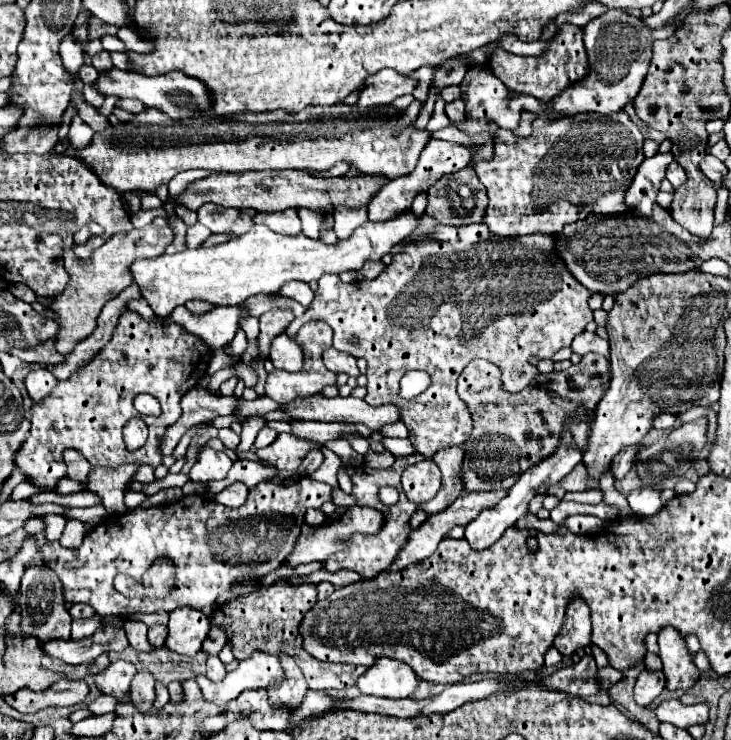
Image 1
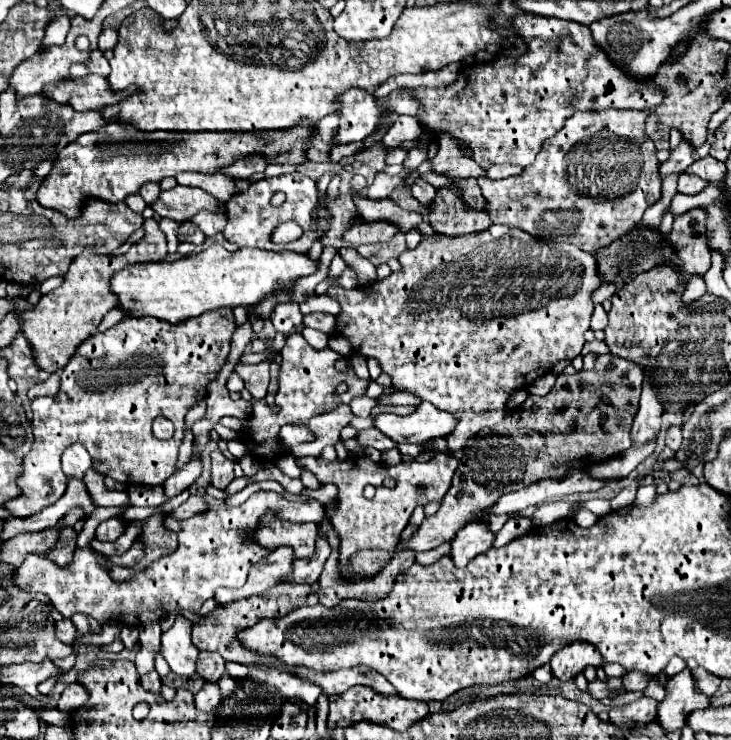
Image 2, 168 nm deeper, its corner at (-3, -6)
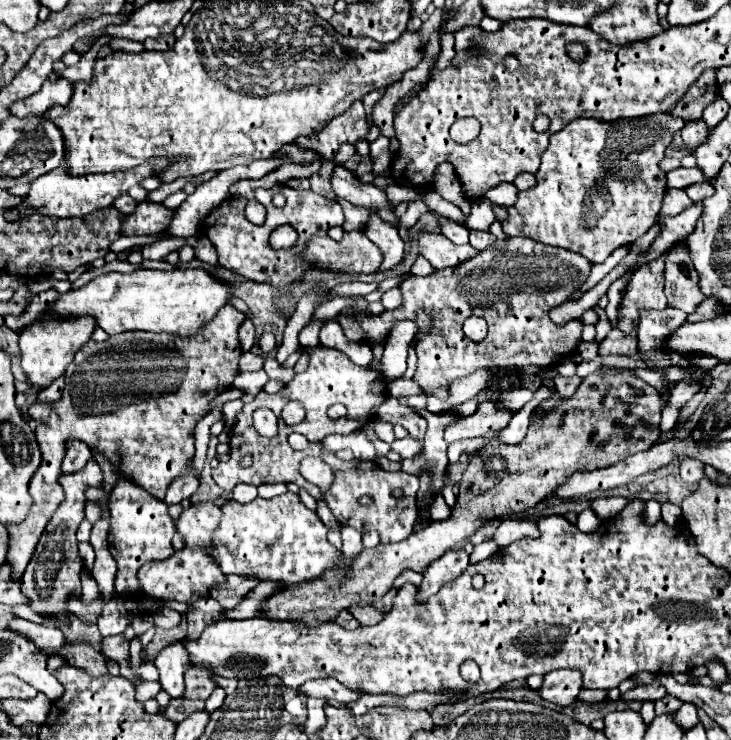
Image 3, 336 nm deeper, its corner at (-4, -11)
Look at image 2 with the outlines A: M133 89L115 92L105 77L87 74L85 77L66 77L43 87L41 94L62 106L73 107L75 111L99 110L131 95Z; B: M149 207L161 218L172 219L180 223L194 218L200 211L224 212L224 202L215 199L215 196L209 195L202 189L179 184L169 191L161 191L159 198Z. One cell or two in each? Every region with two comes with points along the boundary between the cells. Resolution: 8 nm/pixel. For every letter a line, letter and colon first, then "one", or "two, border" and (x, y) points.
A: one
B: one

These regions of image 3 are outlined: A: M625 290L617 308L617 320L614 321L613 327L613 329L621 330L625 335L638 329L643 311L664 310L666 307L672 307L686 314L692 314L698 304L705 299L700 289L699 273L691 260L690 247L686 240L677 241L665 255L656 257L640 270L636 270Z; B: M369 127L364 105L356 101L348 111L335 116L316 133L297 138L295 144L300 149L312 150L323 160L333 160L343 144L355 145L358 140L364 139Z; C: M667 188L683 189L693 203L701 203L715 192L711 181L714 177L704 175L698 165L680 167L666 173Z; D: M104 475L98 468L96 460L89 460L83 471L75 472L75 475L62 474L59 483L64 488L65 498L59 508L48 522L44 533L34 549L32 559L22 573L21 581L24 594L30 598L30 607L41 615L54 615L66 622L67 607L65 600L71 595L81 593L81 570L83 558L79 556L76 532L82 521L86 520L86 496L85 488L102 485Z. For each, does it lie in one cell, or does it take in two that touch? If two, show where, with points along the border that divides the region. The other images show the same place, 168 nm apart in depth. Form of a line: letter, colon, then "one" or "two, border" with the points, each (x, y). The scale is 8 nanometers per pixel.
A: two, border (665, 255), (664, 294), (668, 306)
B: one
C: two, border (710, 182), (703, 180), (695, 182), (688, 184), (683, 189)
D: one

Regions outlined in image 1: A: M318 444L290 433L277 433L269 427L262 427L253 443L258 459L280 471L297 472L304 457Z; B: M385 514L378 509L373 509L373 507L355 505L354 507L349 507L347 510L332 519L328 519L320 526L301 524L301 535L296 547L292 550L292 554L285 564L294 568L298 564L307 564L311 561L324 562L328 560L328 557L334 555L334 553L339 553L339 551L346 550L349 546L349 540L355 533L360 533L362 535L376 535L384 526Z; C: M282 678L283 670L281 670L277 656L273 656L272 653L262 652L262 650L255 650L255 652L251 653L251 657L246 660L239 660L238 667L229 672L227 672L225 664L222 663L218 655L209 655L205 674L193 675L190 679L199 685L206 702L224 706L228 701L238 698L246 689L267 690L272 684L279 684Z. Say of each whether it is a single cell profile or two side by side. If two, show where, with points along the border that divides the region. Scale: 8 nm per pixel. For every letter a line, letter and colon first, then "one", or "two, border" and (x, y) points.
A: two, border (279, 434), (266, 446), (254, 449)
B: one
C: two, border (227, 672), (219, 681), (208, 679), (205, 674)

